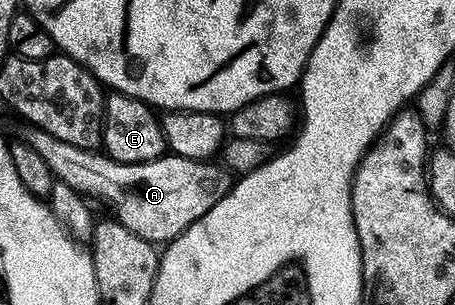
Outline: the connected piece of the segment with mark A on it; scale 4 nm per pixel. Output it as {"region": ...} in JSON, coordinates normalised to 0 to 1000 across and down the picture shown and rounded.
{"region":[[[53,400],[42,413],[46,416],[46,452],[70,482],[70,498],[81,511],[81,528],[88,538],[110,544],[114,574],[125,593],[145,600],[147,610],[158,613],[163,626],[187,646],[224,643],[240,656],[255,679],[253,718],[262,721],[295,767],[334,790],[345,807],[376,793],[389,774],[398,774],[424,728],[459,695],[510,620],[514,600],[512,567],[475,531],[420,525],[385,505],[363,505],[330,531],[270,538],[242,521],[226,495],[154,479],[154,466],[136,466],[136,452],[119,452],[119,439],[101,439],[101,426],[73,407]]]}

